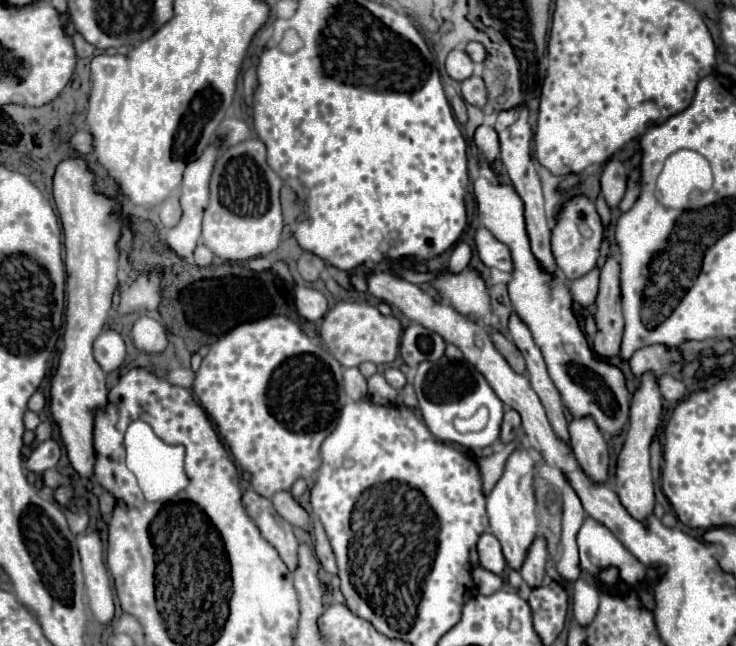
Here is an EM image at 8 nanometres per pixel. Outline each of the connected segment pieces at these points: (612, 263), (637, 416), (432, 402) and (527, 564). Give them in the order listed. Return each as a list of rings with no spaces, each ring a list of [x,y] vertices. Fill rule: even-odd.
[[[608,256],[602,266],[600,288],[596,296],[596,324],[598,324],[598,332],[594,336],[596,356],[604,360],[618,356],[624,332],[624,318],[620,294],[620,264],[614,256]]]
[[[644,374],[640,386],[634,392],[632,398],[632,408],[630,408],[630,424],[626,432],[626,442],[624,448],[618,456],[616,464],[616,482],[614,490],[622,502],[622,506],[640,522],[646,522],[646,518],[654,512],[654,482],[652,482],[652,472],[650,472],[650,444],[654,440],[656,428],[660,424],[660,414],[662,414],[662,394],[658,390],[658,382],[654,374]]]
[[[442,356],[436,362],[422,362],[416,370],[412,384],[414,384],[416,396],[418,396],[418,406],[420,406],[422,418],[426,422],[428,430],[438,440],[454,442],[454,444],[460,444],[460,446],[470,448],[470,450],[492,446],[498,440],[498,432],[500,432],[500,424],[502,424],[502,416],[504,416],[504,404],[494,394],[494,390],[488,386],[486,378],[466,360],[462,360],[462,372],[460,372],[460,362],[450,360],[446,356]],[[480,406],[486,406],[490,410],[490,418],[488,418],[486,428],[480,432],[468,432],[468,434],[456,432],[452,420],[456,416],[470,416]]]
[[[536,536],[536,540],[532,542],[526,560],[520,568],[522,578],[530,584],[530,586],[540,586],[542,578],[544,578],[544,564],[546,564],[546,556],[548,556],[548,548],[546,548],[546,538],[544,536]]]

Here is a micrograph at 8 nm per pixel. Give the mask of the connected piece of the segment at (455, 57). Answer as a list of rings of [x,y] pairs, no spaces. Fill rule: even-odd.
[[[452,50],[446,58],[446,72],[450,78],[462,82],[474,74],[474,62],[464,50]]]

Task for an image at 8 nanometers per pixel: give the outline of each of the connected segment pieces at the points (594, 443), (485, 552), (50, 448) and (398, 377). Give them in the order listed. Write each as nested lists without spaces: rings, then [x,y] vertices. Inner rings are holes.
[[[592,416],[574,418],[568,424],[570,446],[580,468],[594,480],[604,482],[608,476],[608,444]]]
[[[482,534],[478,540],[478,554],[480,554],[480,566],[494,572],[502,574],[506,568],[506,558],[502,554],[500,542],[492,534]]]
[[[46,440],[34,448],[32,456],[26,460],[26,468],[40,474],[48,468],[54,468],[58,460],[60,460],[60,446],[54,440]]]
[[[388,368],[388,370],[384,372],[384,378],[386,378],[388,384],[390,384],[392,388],[396,388],[396,390],[400,390],[400,388],[406,384],[406,376],[404,376],[398,368]]]

